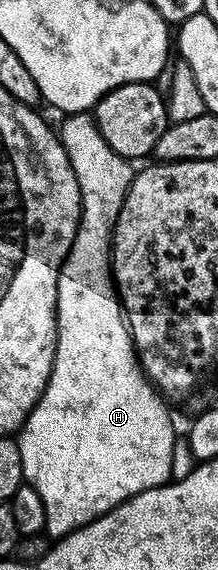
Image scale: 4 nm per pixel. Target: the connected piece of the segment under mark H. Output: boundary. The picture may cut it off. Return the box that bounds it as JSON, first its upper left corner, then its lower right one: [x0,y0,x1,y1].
[17,113,177,541]

